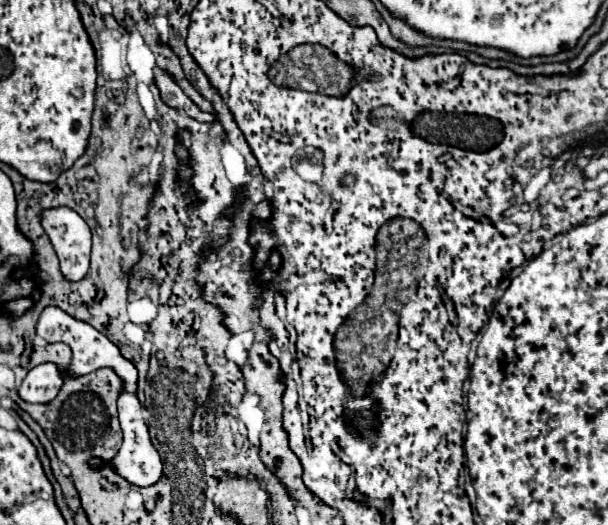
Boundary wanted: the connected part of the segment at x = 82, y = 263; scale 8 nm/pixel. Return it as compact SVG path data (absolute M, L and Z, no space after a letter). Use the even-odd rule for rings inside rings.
M64 223L64 227L44 227L44 231L58 251L64 279L80 281L90 265L90 227L86 223Z

